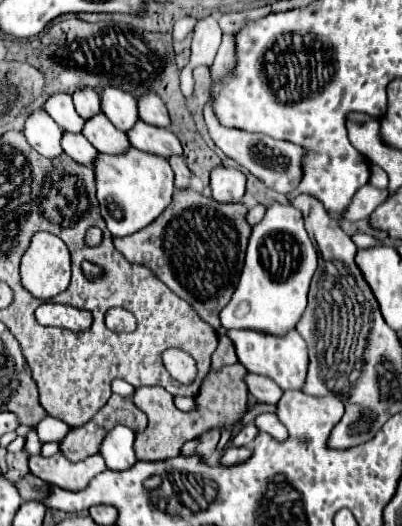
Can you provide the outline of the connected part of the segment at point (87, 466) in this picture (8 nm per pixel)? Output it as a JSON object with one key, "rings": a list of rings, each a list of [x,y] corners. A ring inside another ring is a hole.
{"rings":[[[56,453],[52,457],[30,457],[30,473],[68,491],[86,489],[88,483],[106,469],[106,461],[100,455],[92,455],[80,463],[68,461],[62,453]]]}

